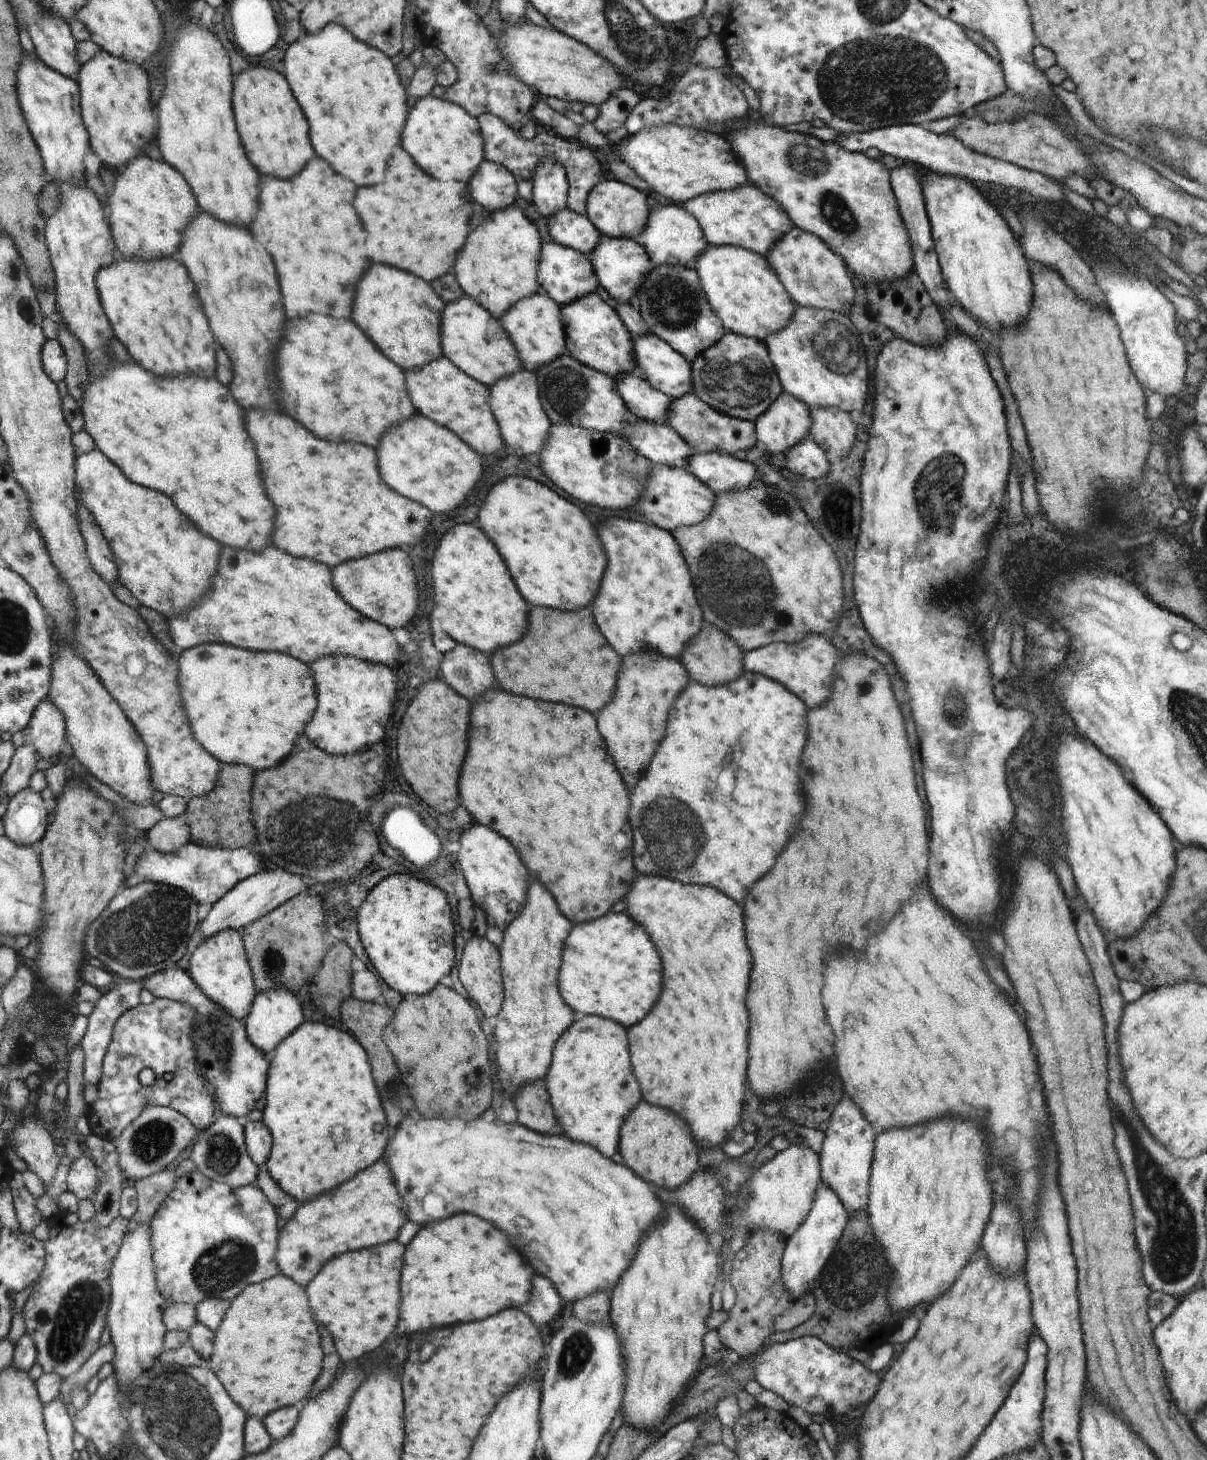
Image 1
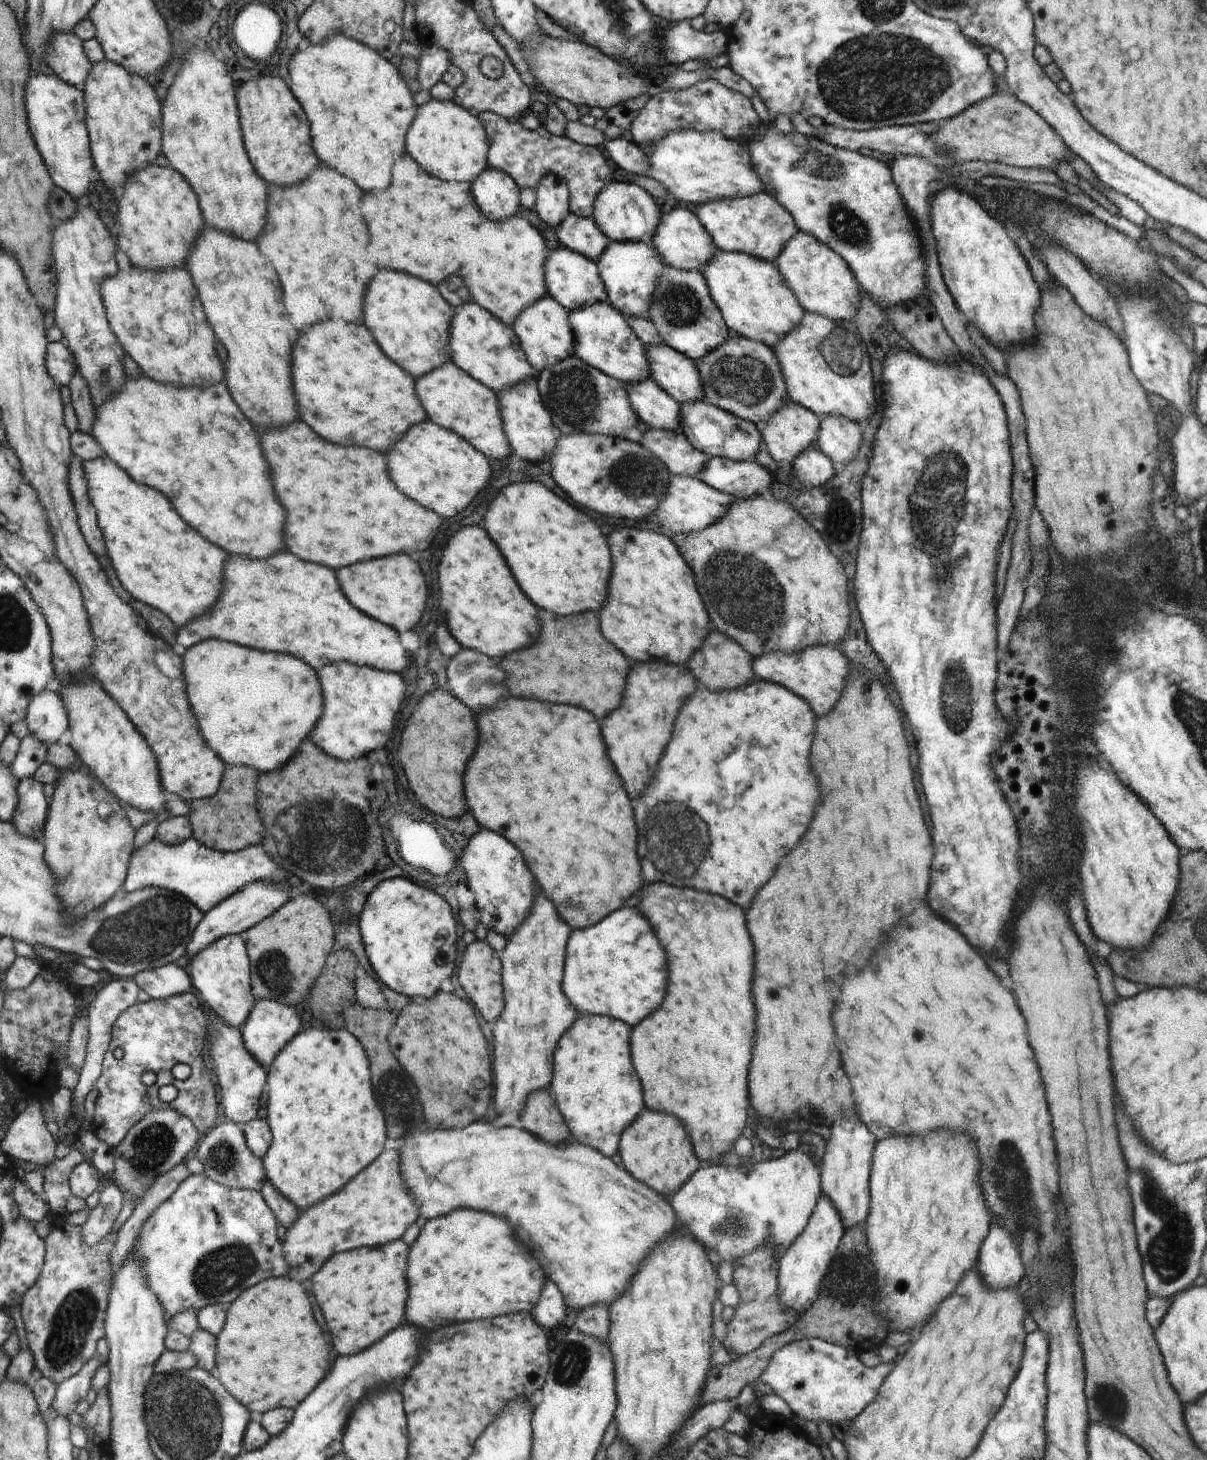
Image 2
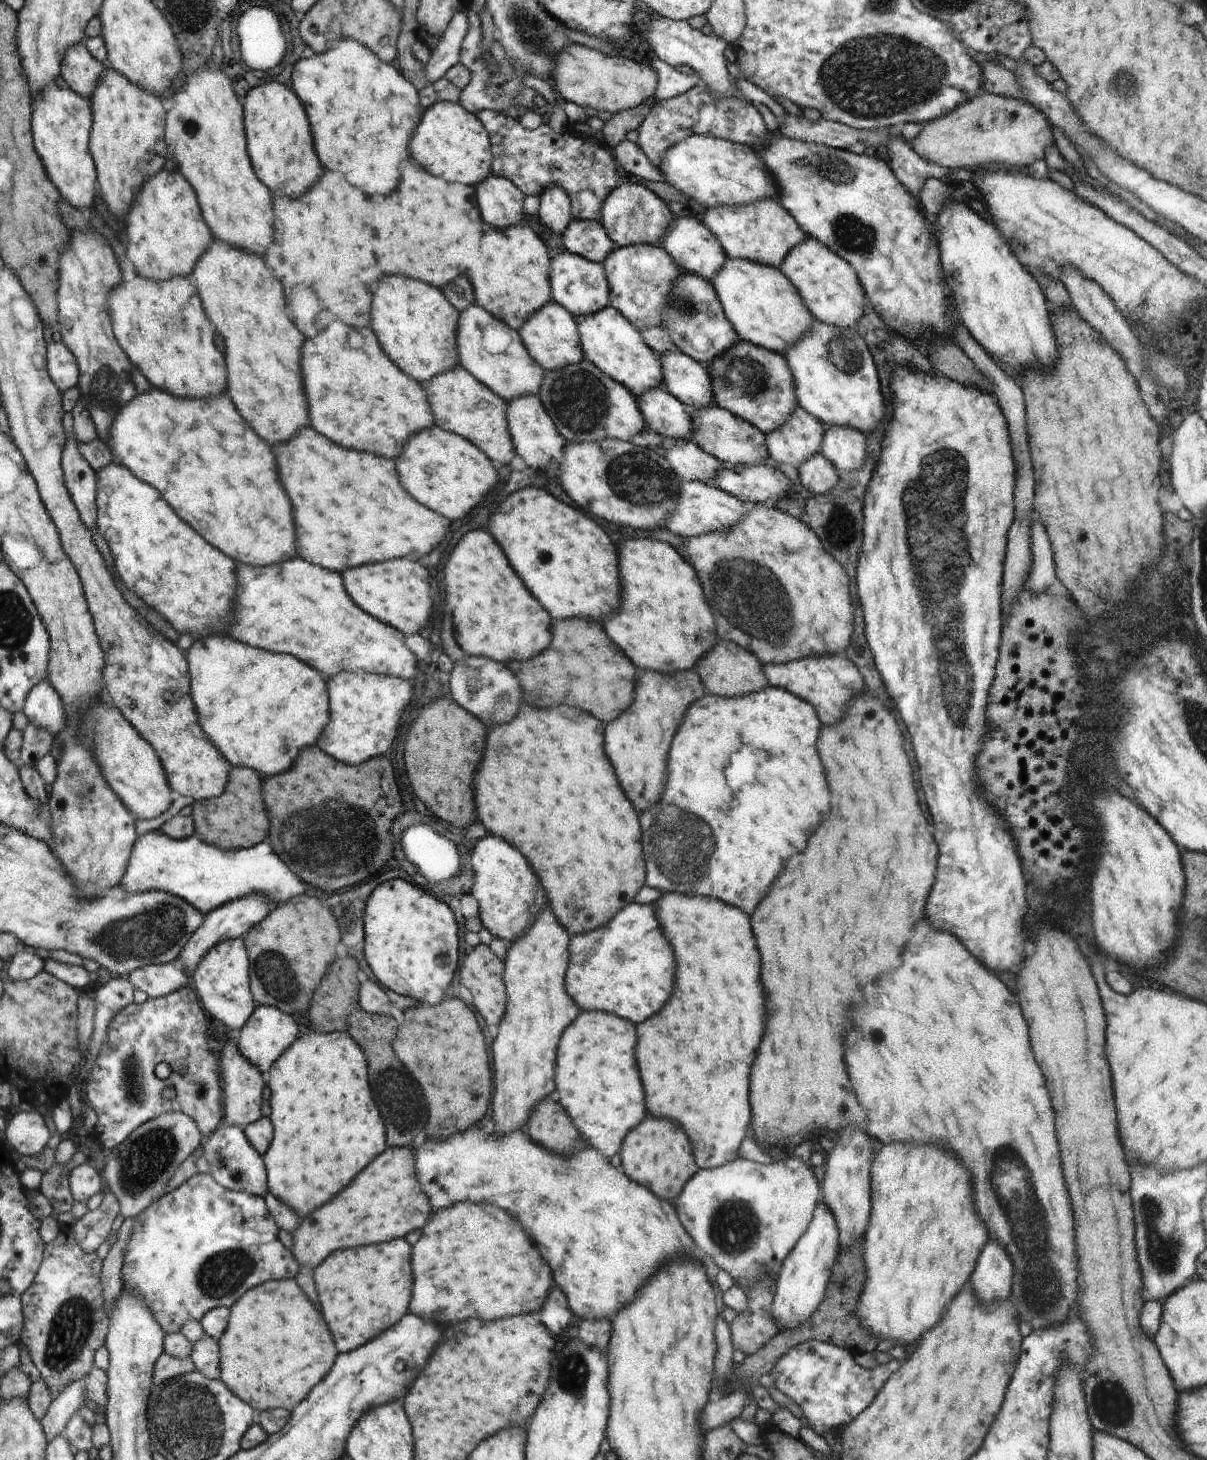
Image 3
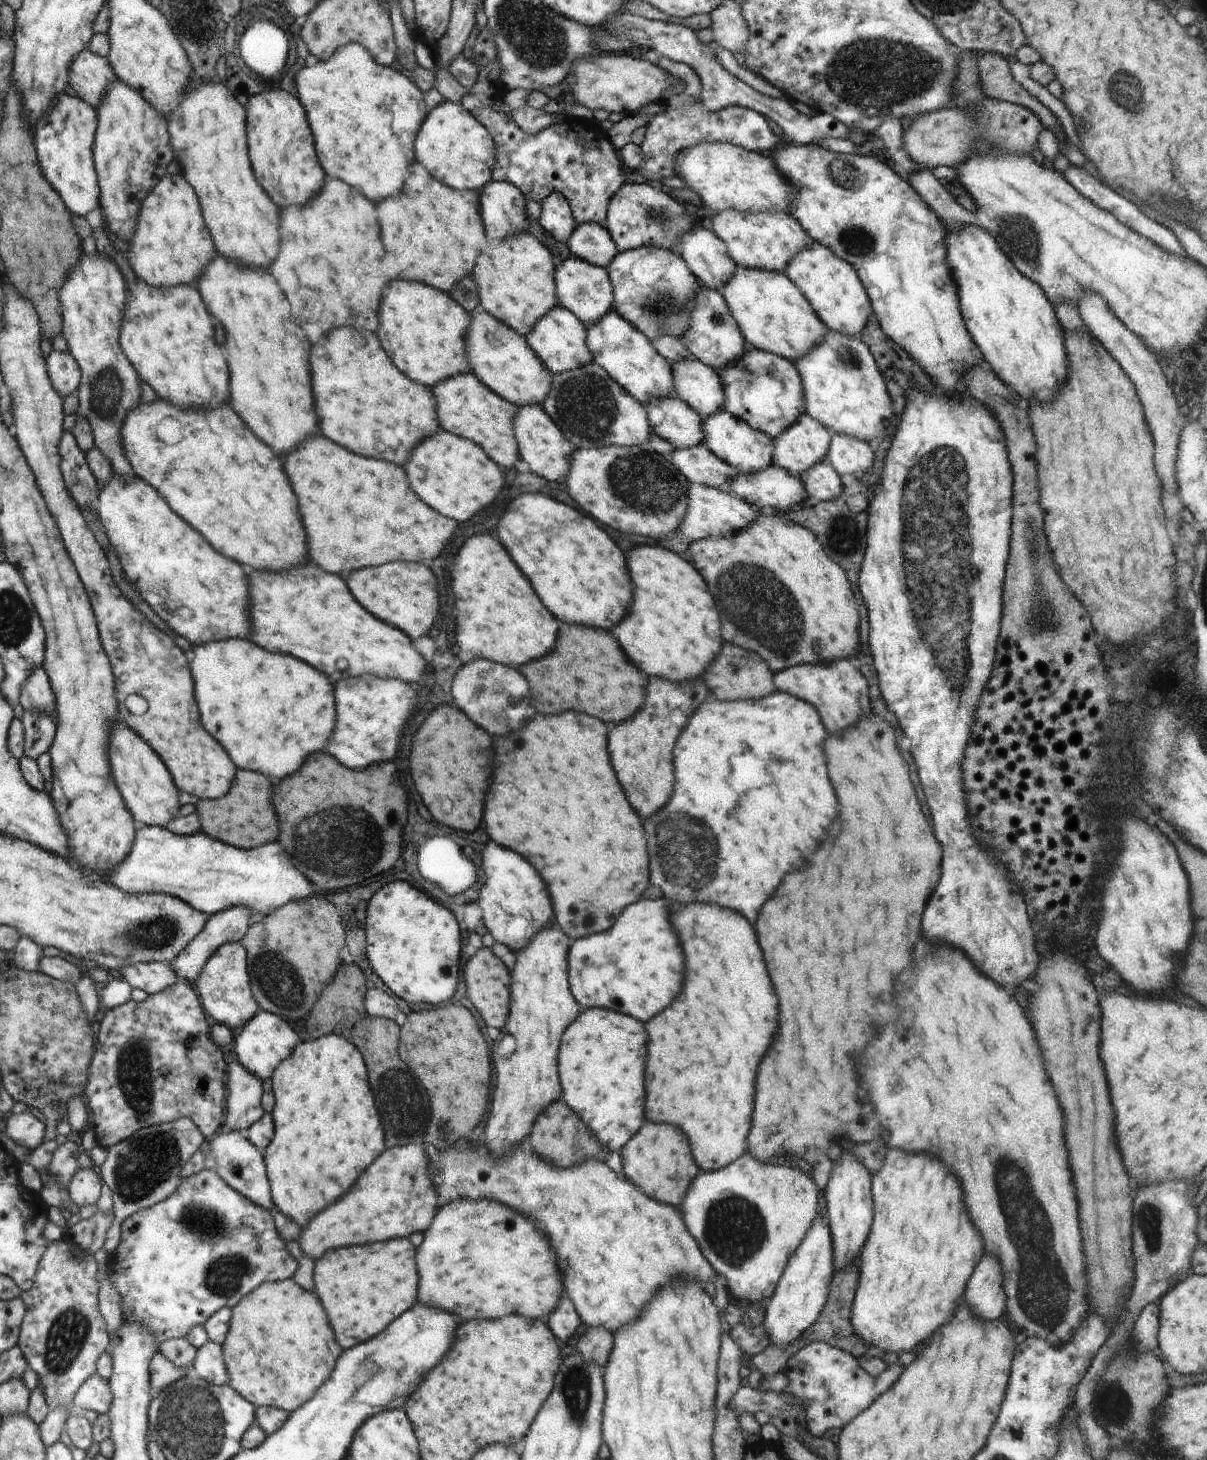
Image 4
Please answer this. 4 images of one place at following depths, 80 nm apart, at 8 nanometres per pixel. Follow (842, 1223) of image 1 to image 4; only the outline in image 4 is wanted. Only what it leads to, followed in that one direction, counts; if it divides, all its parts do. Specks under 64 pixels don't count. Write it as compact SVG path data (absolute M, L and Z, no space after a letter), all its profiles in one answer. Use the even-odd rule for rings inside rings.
M818 1217L808 1229L796 1252L788 1259L784 1272L765 1308L763 1327L777 1347L785 1347L807 1331L823 1312L829 1286L835 1273L832 1235L829 1224Z

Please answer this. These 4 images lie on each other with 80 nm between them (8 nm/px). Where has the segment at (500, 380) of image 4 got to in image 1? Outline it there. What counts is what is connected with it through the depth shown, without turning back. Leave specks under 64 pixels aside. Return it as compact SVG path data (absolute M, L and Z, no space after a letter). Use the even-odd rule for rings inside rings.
M469 296L458 297L458 300L446 303L441 319L441 344L443 356L452 361L456 368L463 370L474 380L480 381L488 388L498 383L501 379L516 375L524 370L519 352L506 329L502 329L500 319L493 317L479 302L472 300Z

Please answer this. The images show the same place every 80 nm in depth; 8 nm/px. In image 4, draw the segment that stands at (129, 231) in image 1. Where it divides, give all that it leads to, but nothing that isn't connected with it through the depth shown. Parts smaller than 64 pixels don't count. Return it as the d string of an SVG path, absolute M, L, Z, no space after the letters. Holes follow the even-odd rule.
M182 174L164 175L154 190L142 202L139 212L138 227L130 239L129 251L132 252L130 262L138 279L142 279L153 287L173 287L174 285L192 285L197 287L197 280L202 276L208 263L218 254L211 231L203 217L202 205L198 194Z

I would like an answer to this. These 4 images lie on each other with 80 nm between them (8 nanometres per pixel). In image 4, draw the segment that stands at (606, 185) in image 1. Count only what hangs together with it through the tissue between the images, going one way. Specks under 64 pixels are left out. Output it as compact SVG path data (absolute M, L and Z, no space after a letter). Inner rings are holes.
M625 184L624 192L611 201L612 212L607 212L605 228L620 253L645 246L675 251L681 236L689 233L695 225L689 214L684 216L682 203L672 200L664 189Z

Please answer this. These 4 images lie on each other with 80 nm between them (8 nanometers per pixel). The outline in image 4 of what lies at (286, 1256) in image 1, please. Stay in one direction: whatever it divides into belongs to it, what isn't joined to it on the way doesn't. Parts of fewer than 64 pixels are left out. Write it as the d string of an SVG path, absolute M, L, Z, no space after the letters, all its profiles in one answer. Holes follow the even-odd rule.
M420 1144L388 1148L388 1152L360 1176L360 1184L356 1184L344 1200L332 1203L302 1229L298 1242L304 1254L316 1260L334 1248L401 1239L424 1232L438 1214L438 1208L447 1203L432 1184L431 1166L424 1151Z

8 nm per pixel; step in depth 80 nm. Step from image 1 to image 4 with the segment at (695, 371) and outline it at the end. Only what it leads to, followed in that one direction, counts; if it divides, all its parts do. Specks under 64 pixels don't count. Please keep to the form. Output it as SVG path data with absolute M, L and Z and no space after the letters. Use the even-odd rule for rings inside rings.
M747 346L745 353L717 370L725 401L722 410L773 439L805 413L805 394L796 365L781 356Z

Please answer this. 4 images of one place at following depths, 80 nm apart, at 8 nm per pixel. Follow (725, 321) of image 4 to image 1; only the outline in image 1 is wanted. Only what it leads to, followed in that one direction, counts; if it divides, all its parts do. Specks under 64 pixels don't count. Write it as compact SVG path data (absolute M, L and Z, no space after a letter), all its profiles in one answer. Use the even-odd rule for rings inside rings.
M656 265L634 298L634 304L652 334L671 345L689 363L715 345L726 331L720 317L712 310L692 266Z

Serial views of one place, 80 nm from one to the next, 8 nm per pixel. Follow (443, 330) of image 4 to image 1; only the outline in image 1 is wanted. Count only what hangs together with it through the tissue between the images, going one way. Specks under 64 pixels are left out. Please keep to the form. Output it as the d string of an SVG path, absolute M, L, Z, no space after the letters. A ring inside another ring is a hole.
M372 264L368 280L360 284L360 304L356 304L356 324L392 356L392 360L406 371L414 371L443 356L441 319L446 302L422 278L396 270L392 266Z

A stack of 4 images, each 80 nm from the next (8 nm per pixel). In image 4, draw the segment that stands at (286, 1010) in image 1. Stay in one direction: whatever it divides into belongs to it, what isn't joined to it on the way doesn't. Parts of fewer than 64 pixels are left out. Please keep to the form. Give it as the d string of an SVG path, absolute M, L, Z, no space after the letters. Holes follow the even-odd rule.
M262 1010L236 1034L238 1034L238 1038L234 1040L236 1060L247 1068L248 1072L267 1083L268 1078L274 1074L275 1068L292 1054L298 1044L296 1032L284 1022L284 1018Z

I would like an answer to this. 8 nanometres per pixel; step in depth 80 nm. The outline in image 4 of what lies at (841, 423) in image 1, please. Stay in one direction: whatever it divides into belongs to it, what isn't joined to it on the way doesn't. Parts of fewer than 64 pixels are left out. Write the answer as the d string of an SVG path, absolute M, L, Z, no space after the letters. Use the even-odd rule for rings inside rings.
M832 433L827 458L840 476L850 475L861 479L873 467L874 455L867 442Z

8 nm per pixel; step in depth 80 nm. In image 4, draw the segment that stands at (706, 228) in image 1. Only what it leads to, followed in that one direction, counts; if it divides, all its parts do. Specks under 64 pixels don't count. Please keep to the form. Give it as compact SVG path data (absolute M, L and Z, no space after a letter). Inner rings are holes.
M726 209L712 216L707 222L715 235L724 242L727 253L737 265L749 269L762 269L784 273L790 259L804 247L813 243L813 238L800 226L800 223L788 212L739 211Z

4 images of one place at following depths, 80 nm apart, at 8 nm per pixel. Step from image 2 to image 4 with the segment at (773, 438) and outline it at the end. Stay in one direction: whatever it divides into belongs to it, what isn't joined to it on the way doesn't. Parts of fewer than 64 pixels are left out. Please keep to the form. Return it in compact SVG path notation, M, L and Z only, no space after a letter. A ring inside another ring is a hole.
M801 414L779 437L773 439L773 462L788 472L804 472L827 458L832 433L823 424Z

